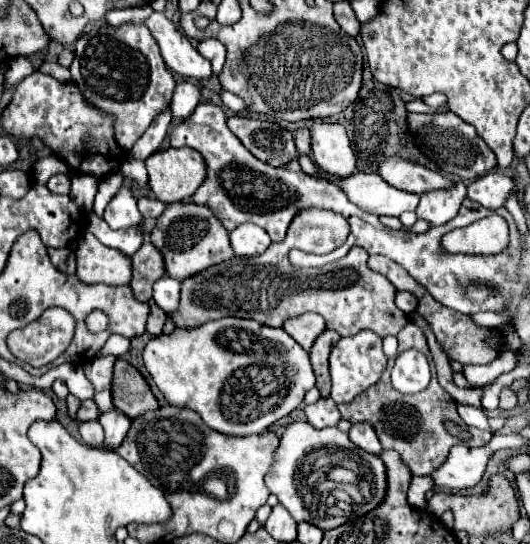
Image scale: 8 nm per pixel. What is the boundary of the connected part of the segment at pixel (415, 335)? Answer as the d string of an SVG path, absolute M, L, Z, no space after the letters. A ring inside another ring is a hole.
M409 321L397 335L399 339L399 349L397 351L405 351L405 349L419 349L427 355L429 363L431 363L431 385L421 391L419 395L399 395L399 391L395 391L391 387L391 367L393 367L393 359L388 359L387 369L385 373L381 375L379 383L375 383L375 387L369 387L367 391L363 391L363 395L357 395L351 403L345 403L345 405L339 405L339 411L343 415L343 419L351 421L351 423L359 423L359 421L369 421L379 439L381 439L381 445L383 449L395 449L403 461L411 467L411 473L413 475L429 475L433 471L437 471L447 455L449 455L449 449L463 441L455 435L451 435L447 429L445 429L445 421L453 421L461 427L465 427L469 433L471 433L471 439L467 441L471 447L483 447L491 441L491 433L489 431L479 431L475 427L467 427L459 413L457 413L457 403L453 401L453 397L437 383L437 375L435 375L435 365L433 365L433 359L431 359L431 353L429 353L429 347L427 347L427 341L425 341L425 335L423 331L413 323Z

